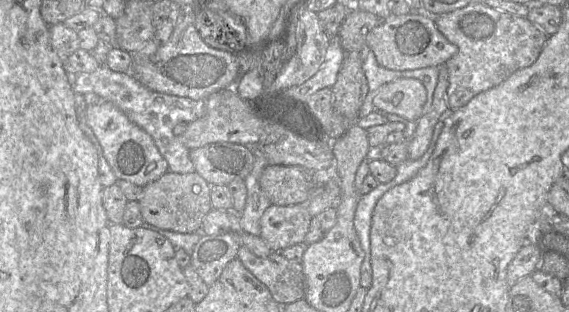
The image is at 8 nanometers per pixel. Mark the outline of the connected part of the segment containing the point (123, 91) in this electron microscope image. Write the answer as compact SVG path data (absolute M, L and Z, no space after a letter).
M100 65L91 73L78 73L73 90L76 94L83 95L95 93L124 112L134 124L152 137L160 154L167 161L169 171L179 174L195 172L189 157L190 150L174 135L173 128L181 122L192 123L201 118L205 114L205 100L192 100L152 91L138 82L131 73L115 72L107 65Z

